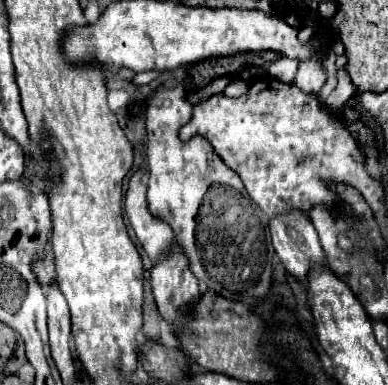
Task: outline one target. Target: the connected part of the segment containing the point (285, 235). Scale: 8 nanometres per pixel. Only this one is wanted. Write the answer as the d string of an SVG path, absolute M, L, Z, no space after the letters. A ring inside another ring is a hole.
M301 211L297 219L273 217L269 231L283 267L297 279L305 279L311 265L325 265L327 257L317 239L317 231Z

